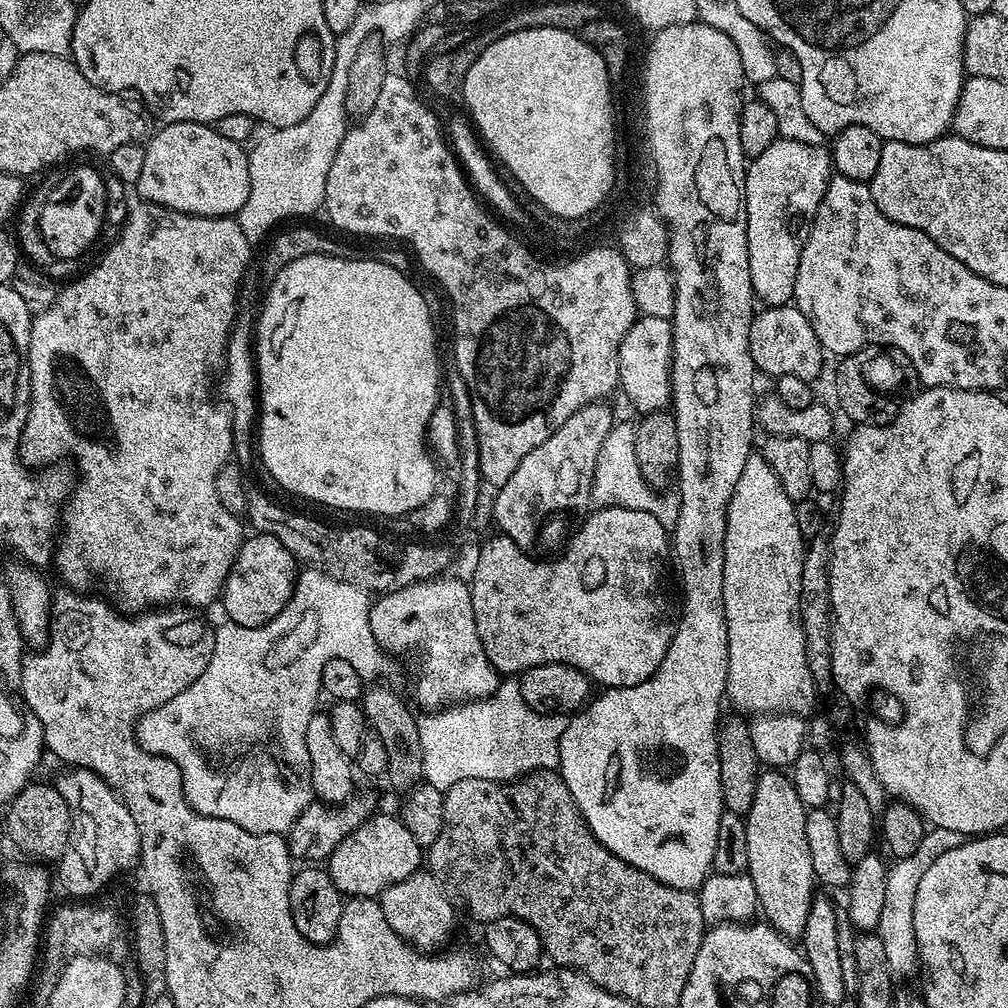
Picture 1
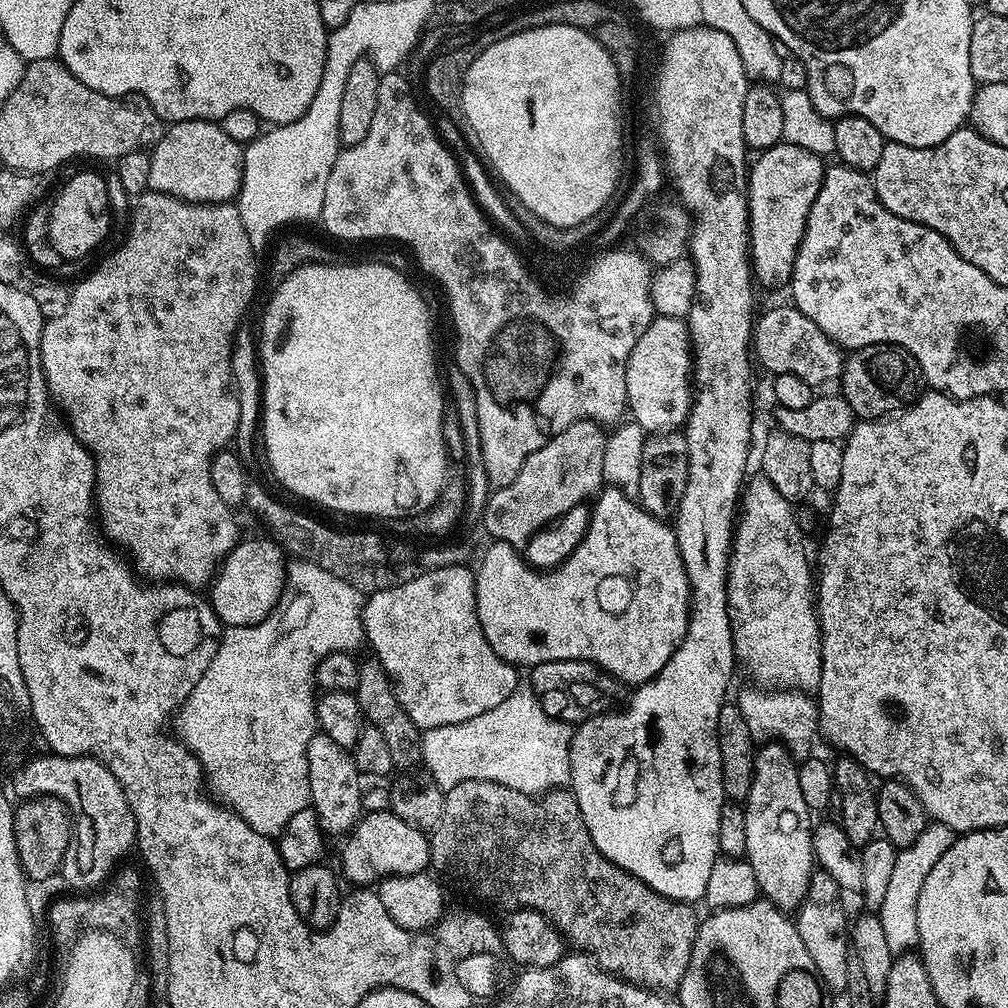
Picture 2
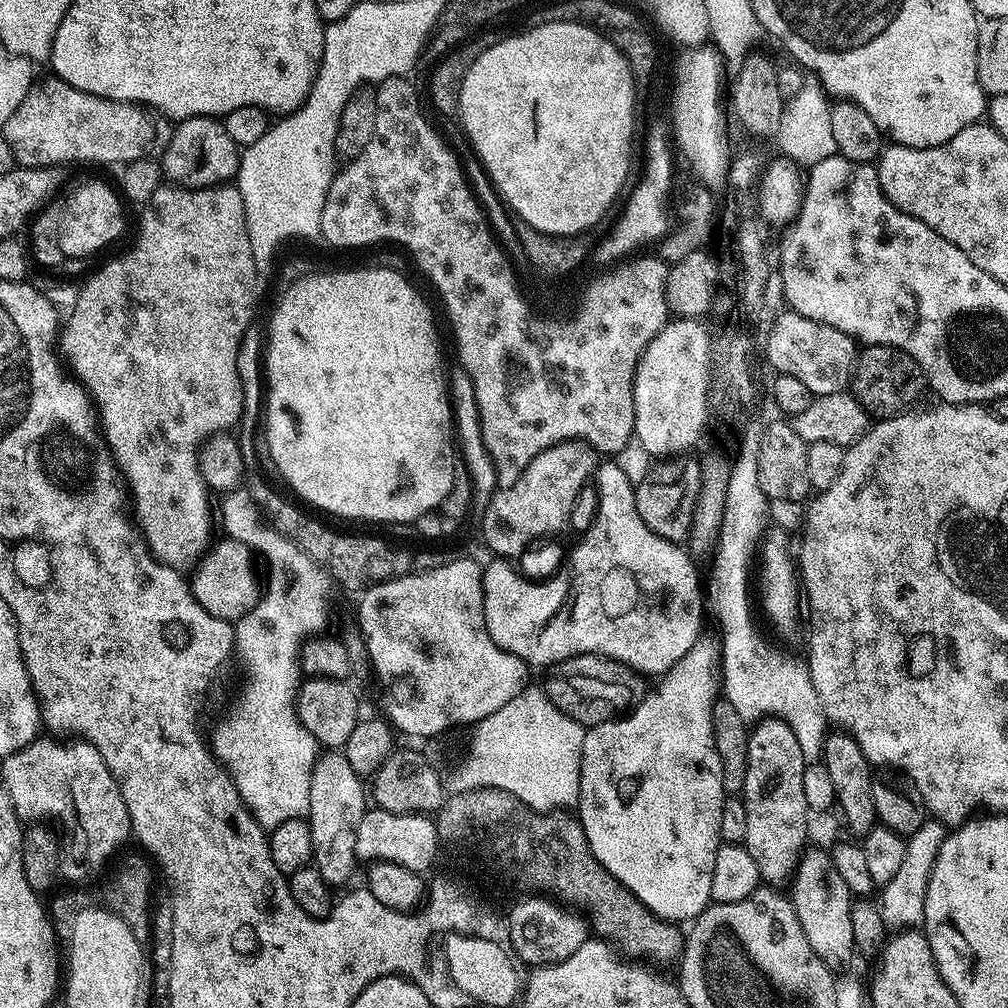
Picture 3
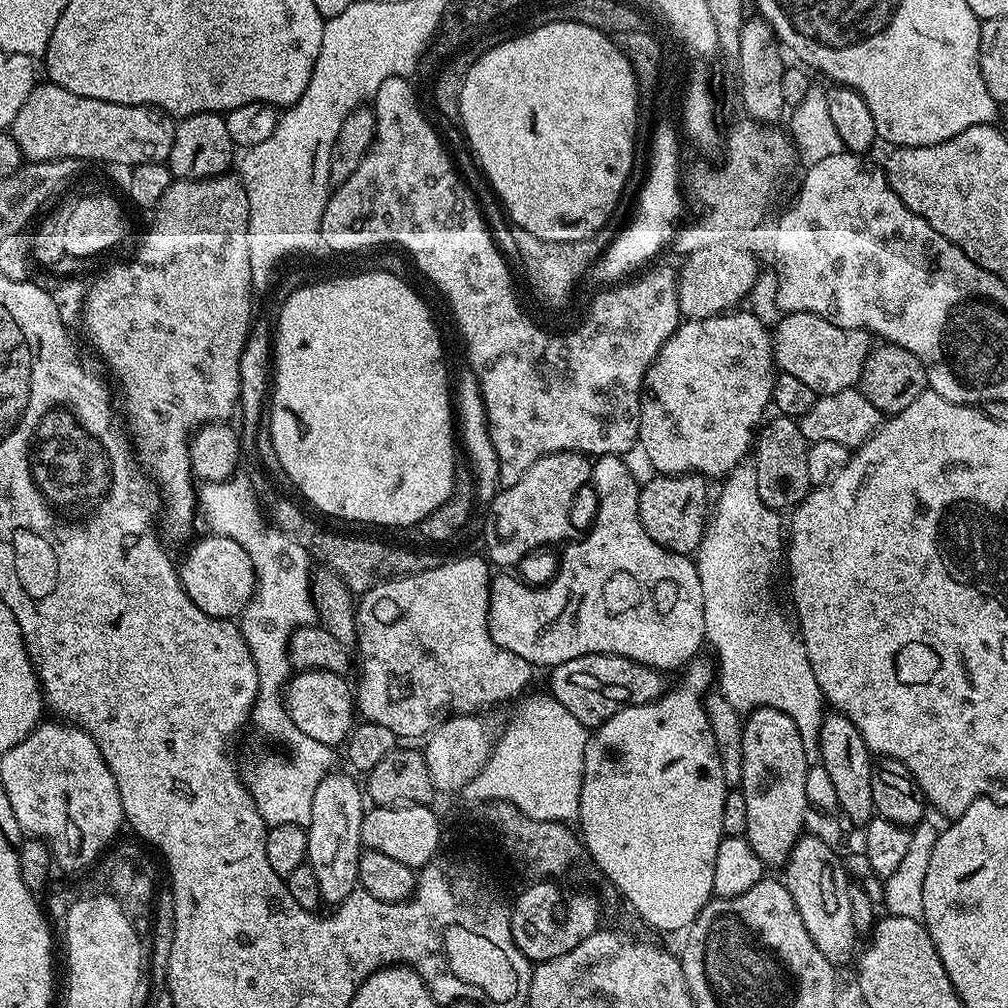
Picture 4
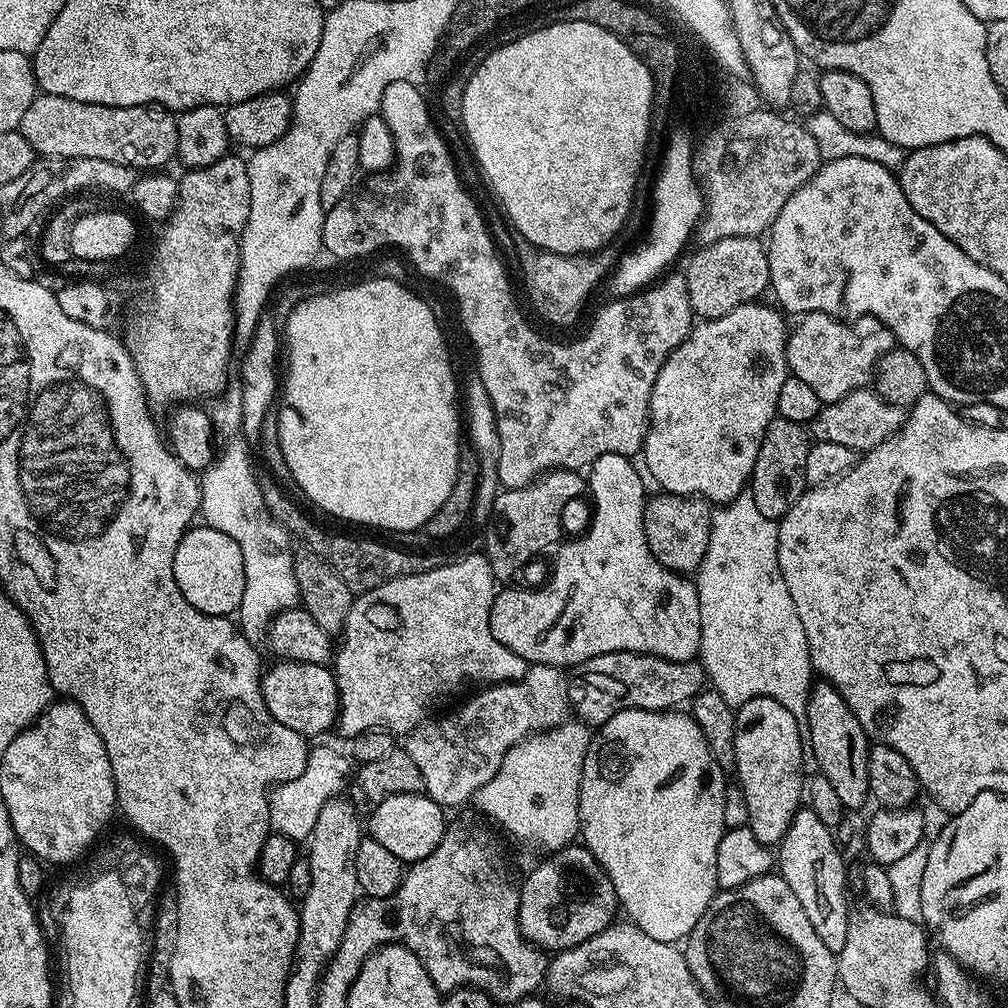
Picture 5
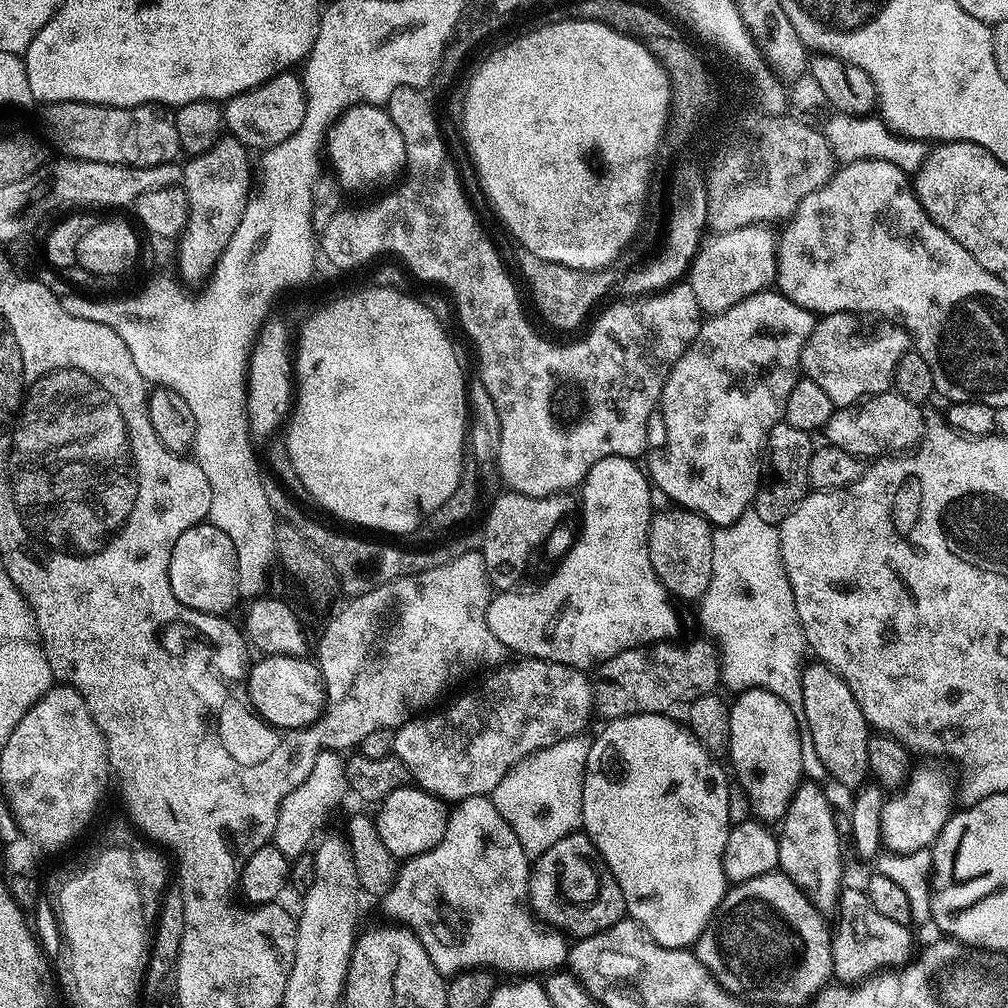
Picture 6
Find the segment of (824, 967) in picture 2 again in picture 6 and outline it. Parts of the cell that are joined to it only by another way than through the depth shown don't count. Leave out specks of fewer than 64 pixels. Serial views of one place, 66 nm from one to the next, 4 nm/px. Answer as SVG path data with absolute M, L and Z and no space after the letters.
M816 782L801 783L799 790L794 794L790 806L786 810L784 819L778 824L778 858L780 859L779 871L785 872L806 894L806 898L816 907L821 914L835 913L837 911L842 883L840 879L844 876L844 860L840 857L840 844L842 838L835 829L837 817L832 814L828 806L828 800L824 797L824 792L820 789L821 785Z

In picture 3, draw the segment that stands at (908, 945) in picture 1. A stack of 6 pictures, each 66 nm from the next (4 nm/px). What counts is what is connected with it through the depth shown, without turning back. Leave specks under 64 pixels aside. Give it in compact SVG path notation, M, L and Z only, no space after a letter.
M930 818L924 823L922 830L907 837L906 855L903 856L898 871L894 874L894 878L890 878L890 882L886 882L879 889L878 907L885 929L916 930L923 925L926 910L926 886L945 835L945 825L935 818Z

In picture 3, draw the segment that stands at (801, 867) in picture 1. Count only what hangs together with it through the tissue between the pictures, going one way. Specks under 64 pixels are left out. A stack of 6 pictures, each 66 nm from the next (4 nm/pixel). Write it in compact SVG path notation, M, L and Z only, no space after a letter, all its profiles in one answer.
M766 719L751 729L746 754L746 782L742 799L746 806L744 847L758 865L761 881L768 886L787 885L793 879L796 865L809 843L807 806L802 778L805 768L801 747L786 722Z

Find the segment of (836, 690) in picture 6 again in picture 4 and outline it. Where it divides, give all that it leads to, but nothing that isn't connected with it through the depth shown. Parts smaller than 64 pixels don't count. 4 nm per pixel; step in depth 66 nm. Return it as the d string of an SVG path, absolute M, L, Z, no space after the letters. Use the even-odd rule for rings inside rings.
M839 714L825 715L821 722L820 761L830 774L831 784L837 794L837 802L844 812L843 819L852 824L866 826L876 816L874 793L870 790L872 777L873 753L868 751L862 734L845 716ZM832 715L832 716L831 716Z

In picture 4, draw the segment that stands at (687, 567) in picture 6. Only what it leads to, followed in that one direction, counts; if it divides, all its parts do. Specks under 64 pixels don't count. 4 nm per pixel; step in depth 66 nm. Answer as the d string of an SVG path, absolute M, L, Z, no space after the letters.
M681 474L675 478L654 478L650 482L640 485L638 494L638 510L641 527L650 534L650 538L658 542L665 551L682 553L685 556L697 551L705 527L708 522L708 508L704 506L704 499L708 496L708 488L705 477L699 474Z

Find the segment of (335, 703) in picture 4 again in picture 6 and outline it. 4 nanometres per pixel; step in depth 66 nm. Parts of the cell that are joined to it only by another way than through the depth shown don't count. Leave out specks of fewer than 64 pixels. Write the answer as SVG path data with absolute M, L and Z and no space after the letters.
M261 655L259 659L248 670L248 697L257 717L274 728L306 728L313 724L324 712L324 673L319 663L303 656Z

